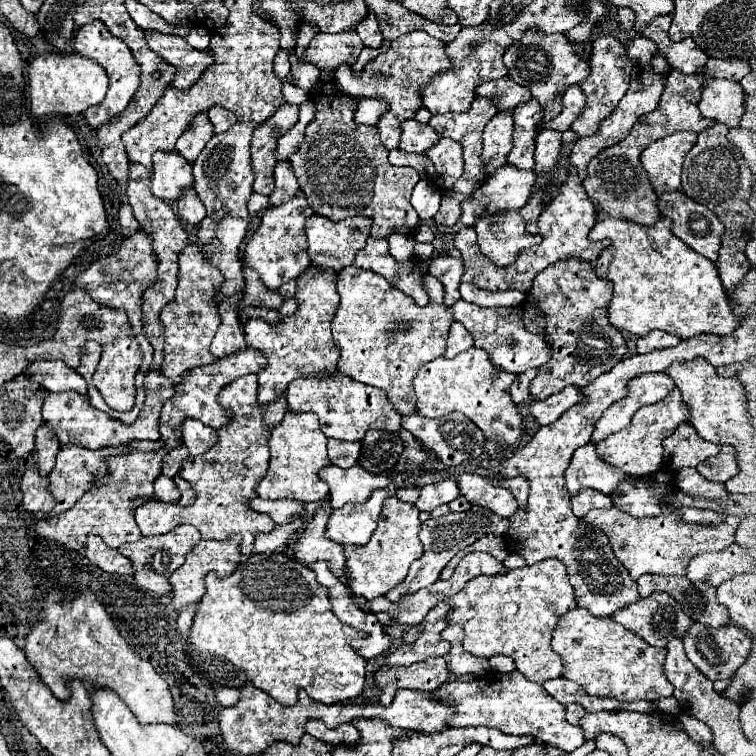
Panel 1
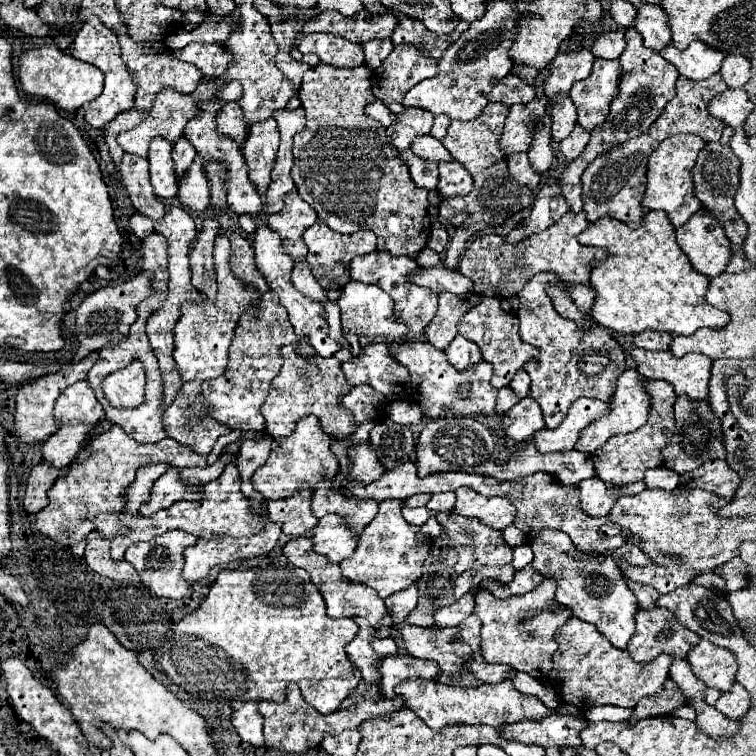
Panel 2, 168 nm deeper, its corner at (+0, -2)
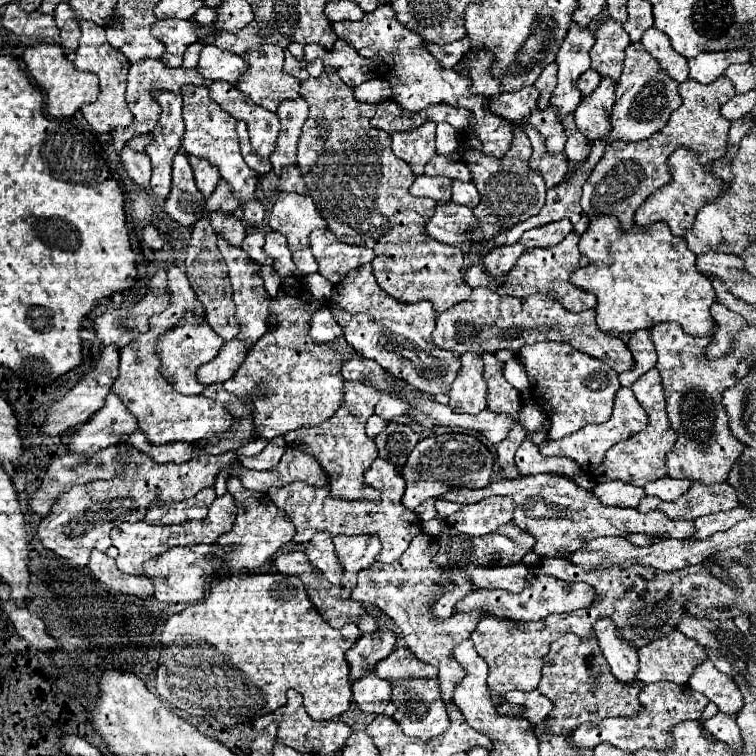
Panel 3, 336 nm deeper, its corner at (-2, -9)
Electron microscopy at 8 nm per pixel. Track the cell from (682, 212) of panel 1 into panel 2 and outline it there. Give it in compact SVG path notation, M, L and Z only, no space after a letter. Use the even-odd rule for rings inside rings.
M703 211L677 229L677 243L689 257L691 267L707 277L721 275L731 261L731 243L723 227Z

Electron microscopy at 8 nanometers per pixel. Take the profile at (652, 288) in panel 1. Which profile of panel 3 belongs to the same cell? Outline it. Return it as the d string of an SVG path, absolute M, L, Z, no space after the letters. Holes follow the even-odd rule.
M615 216L593 218L587 232L581 234L579 250L589 258L589 268L579 268L571 274L571 282L579 288L585 288L597 296L597 324L603 332L637 332L651 328L661 322L677 322L683 332L693 336L713 336L717 326L709 314L709 306L715 300L715 290L711 280L695 270L695 254L687 248L683 238L671 234L665 222L655 222L649 226L635 226L633 230L623 230L621 222Z

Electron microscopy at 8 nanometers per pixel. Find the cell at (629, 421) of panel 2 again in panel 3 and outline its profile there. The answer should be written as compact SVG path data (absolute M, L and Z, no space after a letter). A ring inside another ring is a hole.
M621 388L615 396L615 406L613 406L613 416L603 422L603 424L587 424L583 428L579 428L577 432L561 438L561 440L545 440L541 446L541 454L543 456L567 456L573 458L575 462L579 462L579 466L583 468L583 472L591 472L595 470L601 460L605 458L605 452L615 446L621 440L627 440L629 436L643 432L647 428L647 412L643 410L643 406L637 402L637 398L633 396L631 388Z

